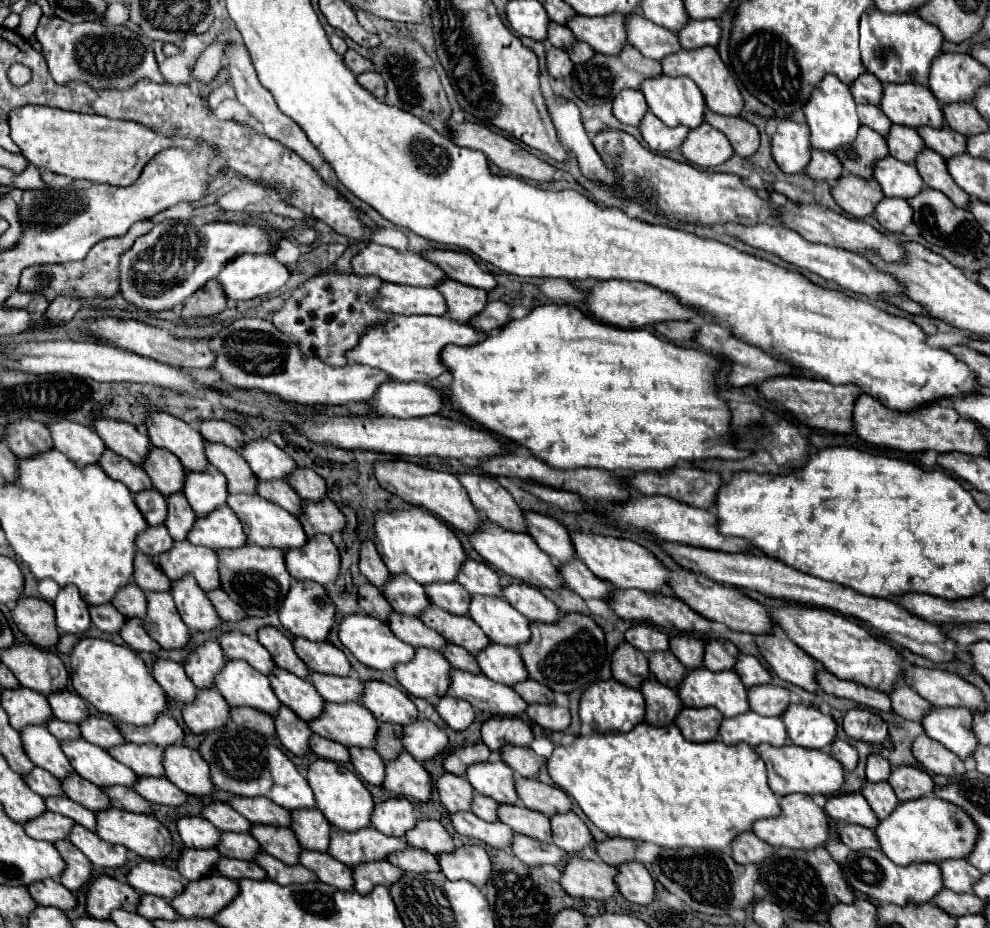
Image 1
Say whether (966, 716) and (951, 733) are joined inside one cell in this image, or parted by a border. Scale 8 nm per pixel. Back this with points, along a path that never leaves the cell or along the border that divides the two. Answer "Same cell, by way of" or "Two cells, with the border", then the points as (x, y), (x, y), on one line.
Same cell, by way of (953, 723)

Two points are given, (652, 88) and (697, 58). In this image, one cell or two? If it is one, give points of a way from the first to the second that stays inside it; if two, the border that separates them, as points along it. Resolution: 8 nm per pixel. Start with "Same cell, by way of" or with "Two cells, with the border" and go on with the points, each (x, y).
Two cells, with the border (662, 74), (669, 75), (670, 77), (689, 77), (702, 92), (706, 109)

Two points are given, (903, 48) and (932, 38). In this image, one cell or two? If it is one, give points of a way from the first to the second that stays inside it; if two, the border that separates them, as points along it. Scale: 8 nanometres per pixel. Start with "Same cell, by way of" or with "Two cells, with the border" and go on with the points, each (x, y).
Same cell, by way of (908, 41)

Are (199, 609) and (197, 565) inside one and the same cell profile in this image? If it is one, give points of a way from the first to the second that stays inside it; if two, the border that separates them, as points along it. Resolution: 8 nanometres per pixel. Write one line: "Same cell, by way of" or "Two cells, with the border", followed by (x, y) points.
Two cells, with the border (173, 582), (177, 581), (178, 579), (180, 579), (180, 577), (183, 577), (184, 575), (192, 574), (193, 578), (196, 580), (196, 583), (206, 592)

